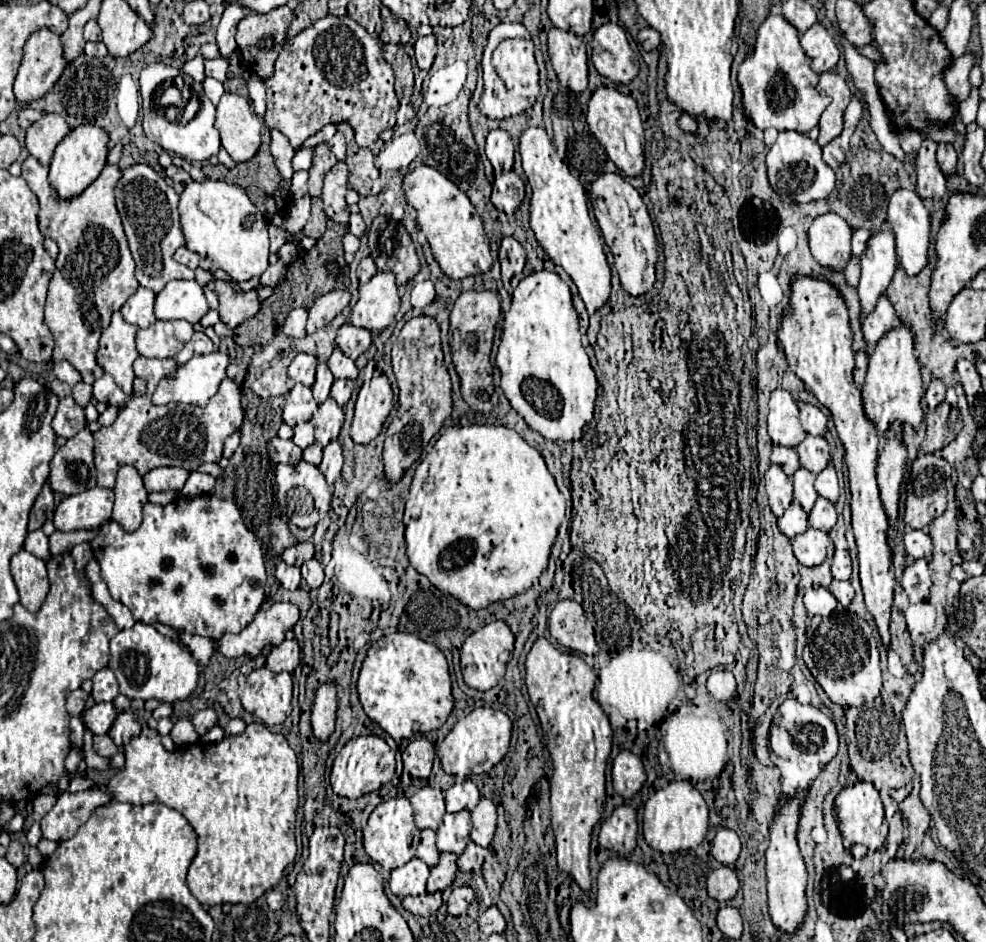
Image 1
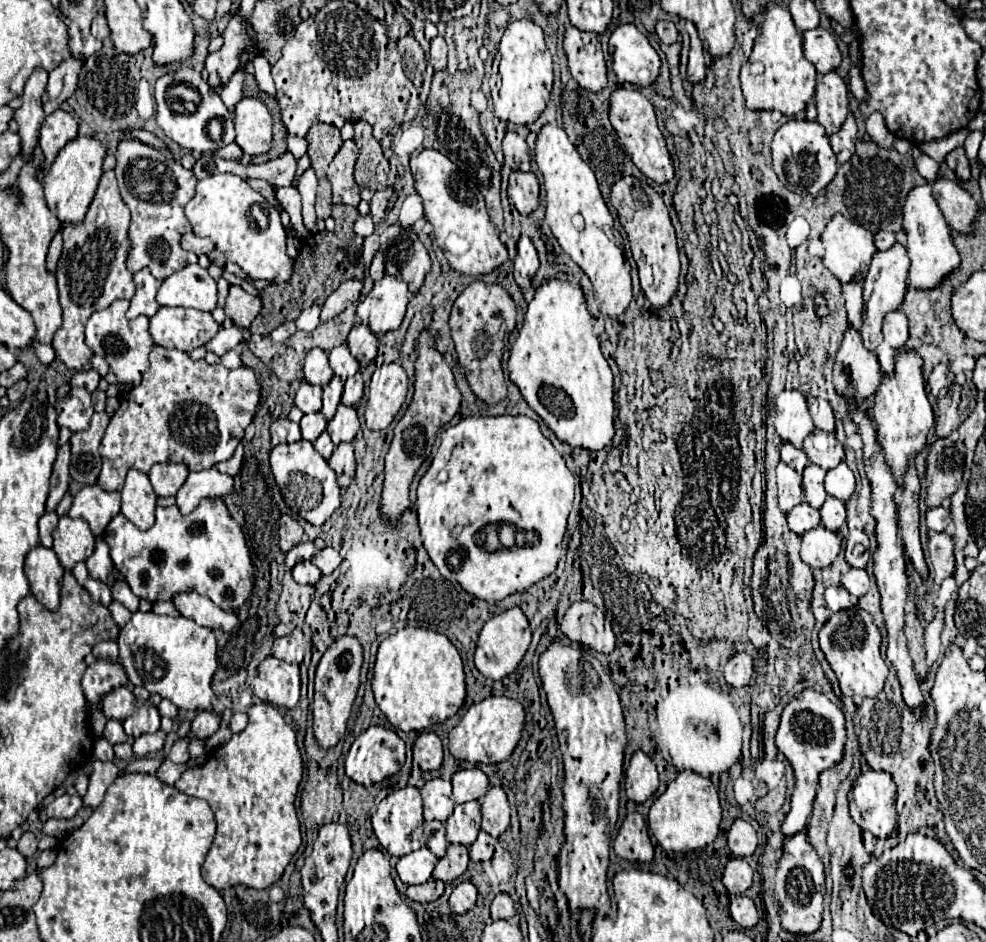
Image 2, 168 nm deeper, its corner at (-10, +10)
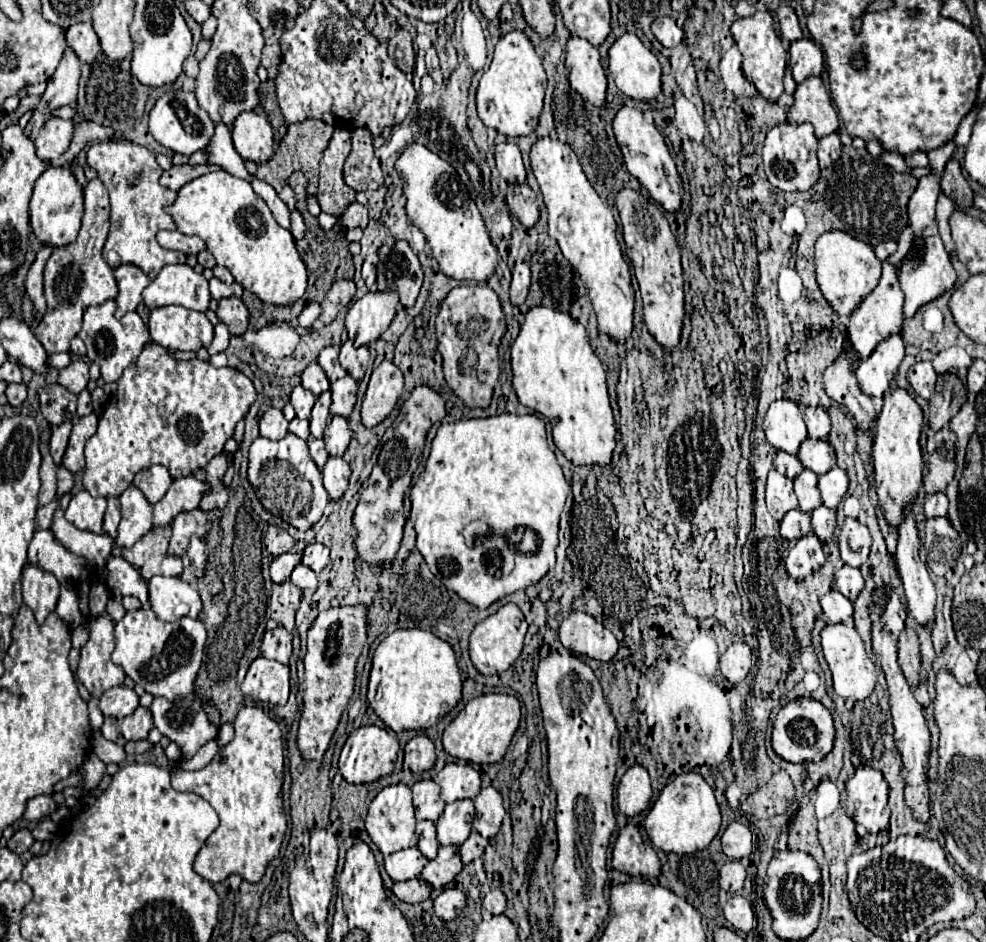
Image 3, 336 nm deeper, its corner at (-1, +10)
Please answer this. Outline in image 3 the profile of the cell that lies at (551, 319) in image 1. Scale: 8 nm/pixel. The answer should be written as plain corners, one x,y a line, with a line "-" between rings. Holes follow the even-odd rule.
532,306
524,322
520,326
518,338
510,346
510,364
512,364
512,386
518,394
520,404
528,406
530,410
542,414
552,424
552,438
556,448
564,452
564,456
572,464
580,466
594,466
594,464
608,464
612,458
612,450
616,446
616,424
612,416
612,408
608,402
606,390
606,372
602,362
592,352
586,330
578,320
570,316
570,312
554,310
548,306

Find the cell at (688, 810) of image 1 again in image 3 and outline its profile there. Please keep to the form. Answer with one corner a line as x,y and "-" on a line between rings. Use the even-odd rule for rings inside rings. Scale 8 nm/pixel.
684,772
664,786
654,806
644,818
644,830
652,844
660,850
674,854
692,854
704,850
720,830
720,808
712,788
700,774

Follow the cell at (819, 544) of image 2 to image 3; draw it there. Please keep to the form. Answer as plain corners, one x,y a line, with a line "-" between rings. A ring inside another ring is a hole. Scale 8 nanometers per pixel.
808,534
790,544
786,558
786,572
792,578
802,580
814,570
818,570
824,562
826,562
826,554
822,542
814,534

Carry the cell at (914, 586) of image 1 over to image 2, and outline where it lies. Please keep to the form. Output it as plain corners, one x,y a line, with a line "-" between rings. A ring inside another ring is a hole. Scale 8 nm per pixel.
931,532
929,558
935,570
935,582
941,584
955,570
955,542
947,532

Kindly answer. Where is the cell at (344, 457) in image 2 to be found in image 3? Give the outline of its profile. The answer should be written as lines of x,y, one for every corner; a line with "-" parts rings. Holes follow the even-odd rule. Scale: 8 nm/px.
332,456
328,458
328,462
322,468
324,474
324,488
330,494
332,500
338,500
348,486
348,478
350,478
350,466
342,456

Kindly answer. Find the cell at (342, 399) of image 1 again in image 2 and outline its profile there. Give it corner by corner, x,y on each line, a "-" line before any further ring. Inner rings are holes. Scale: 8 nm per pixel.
357,372
355,376
347,378
345,390
343,390
343,396
341,396
341,402
343,402
345,406
355,406
355,404
361,402
361,398
363,398
363,378
361,378
361,374

